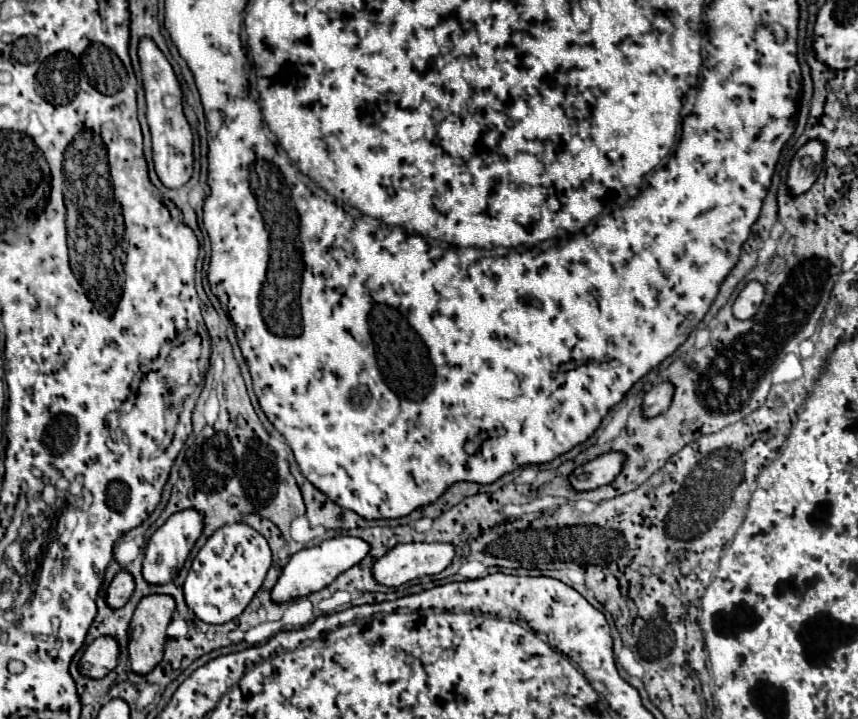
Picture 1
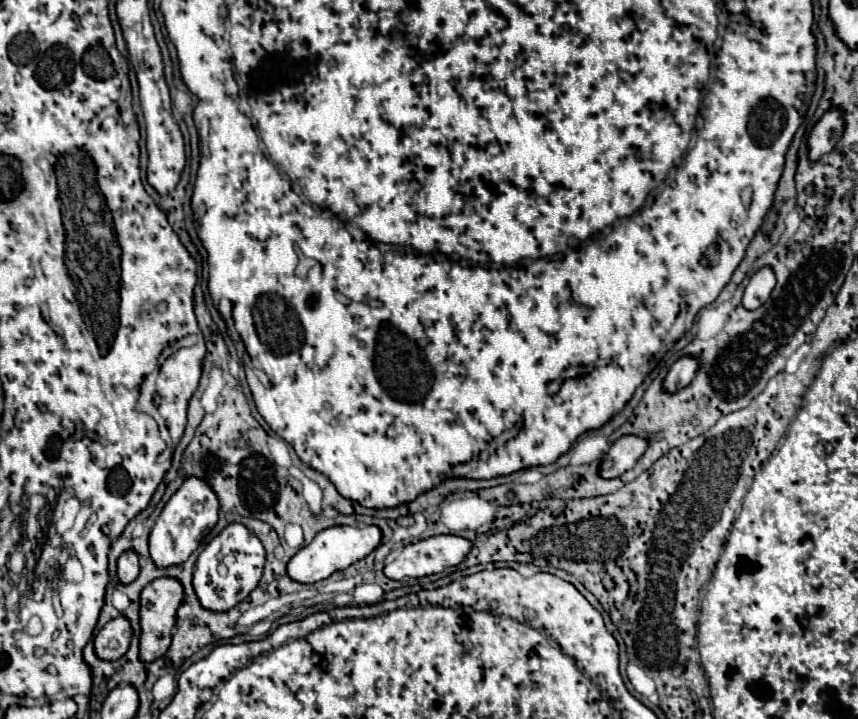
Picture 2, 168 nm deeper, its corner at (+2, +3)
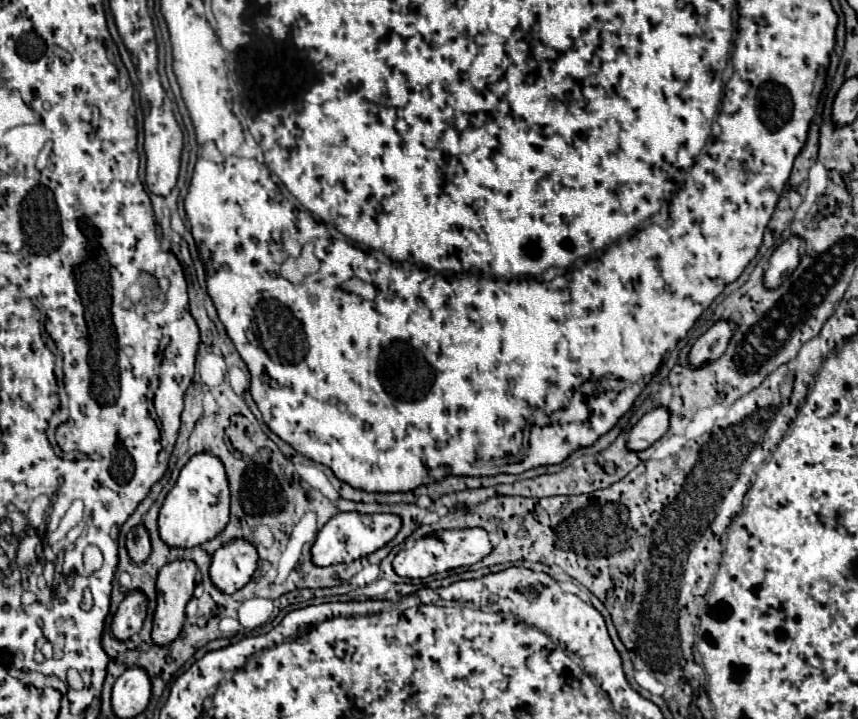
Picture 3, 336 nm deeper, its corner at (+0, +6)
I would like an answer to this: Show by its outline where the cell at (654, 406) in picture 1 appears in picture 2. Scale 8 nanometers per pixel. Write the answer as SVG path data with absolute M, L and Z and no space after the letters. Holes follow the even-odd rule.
M683 355L681 359L677 359L663 383L663 387L667 391L679 391L683 387L687 387L693 379L695 379L695 373L699 371L699 359L697 357L687 357Z

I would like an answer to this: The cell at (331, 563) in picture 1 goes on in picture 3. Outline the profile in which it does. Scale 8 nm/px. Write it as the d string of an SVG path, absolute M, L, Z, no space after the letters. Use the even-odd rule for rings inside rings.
M357 512L337 514L319 530L317 540L311 548L311 560L315 566L353 562L383 548L389 540L397 536L399 528L401 528L401 518L397 518L395 514L357 514Z

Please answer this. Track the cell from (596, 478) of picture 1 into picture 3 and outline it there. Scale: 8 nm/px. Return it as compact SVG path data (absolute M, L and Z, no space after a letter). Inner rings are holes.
M655 408L647 412L631 430L627 448L631 452L641 452L653 446L669 428L669 412L665 408Z

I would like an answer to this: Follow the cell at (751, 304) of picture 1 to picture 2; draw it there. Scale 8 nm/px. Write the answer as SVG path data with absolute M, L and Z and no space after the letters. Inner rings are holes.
M771 267L759 269L759 271L751 277L751 281L749 281L747 289L745 289L743 305L745 305L747 309L757 309L757 307L761 307L761 305L769 299L769 293L773 291L773 287L775 287L775 273L773 273L773 269L771 269Z

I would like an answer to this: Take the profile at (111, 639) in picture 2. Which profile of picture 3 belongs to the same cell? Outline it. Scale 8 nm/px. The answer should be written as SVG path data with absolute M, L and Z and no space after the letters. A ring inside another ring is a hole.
M129 592L113 616L111 622L113 638L119 642L127 642L131 636L135 636L141 630L145 616L147 616L145 596L137 592Z

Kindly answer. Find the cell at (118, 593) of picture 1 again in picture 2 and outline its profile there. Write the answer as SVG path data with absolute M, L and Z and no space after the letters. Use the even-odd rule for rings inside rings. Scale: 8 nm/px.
M133 549L121 553L121 557L117 561L117 575L119 575L121 583L131 583L131 581L137 579L137 575L139 575L139 555Z

